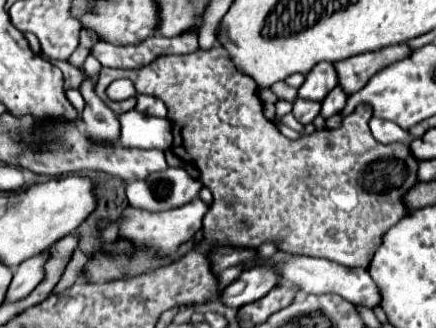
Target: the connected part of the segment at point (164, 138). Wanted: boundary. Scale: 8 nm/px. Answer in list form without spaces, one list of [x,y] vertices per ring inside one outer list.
[[[130,110],[120,114],[122,124],[122,148],[156,148],[168,150],[172,144],[170,124],[164,118],[144,116],[142,112]]]

